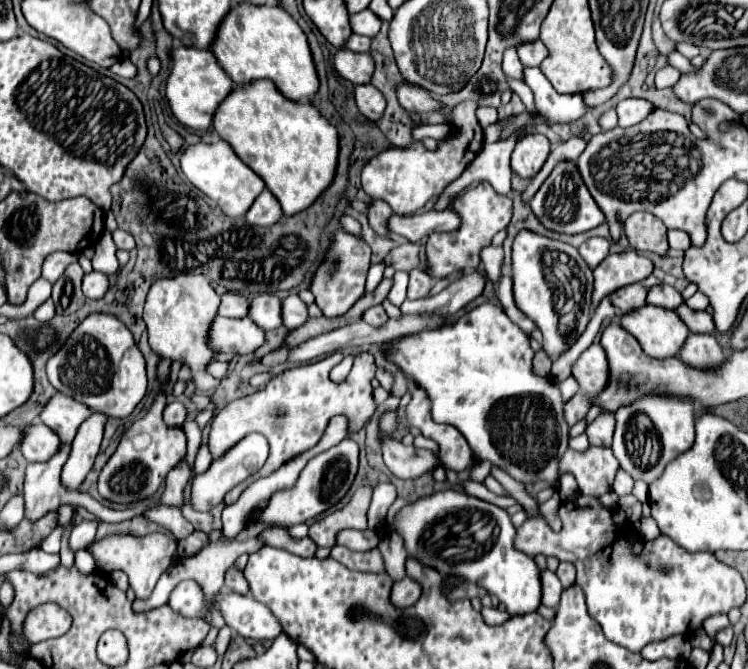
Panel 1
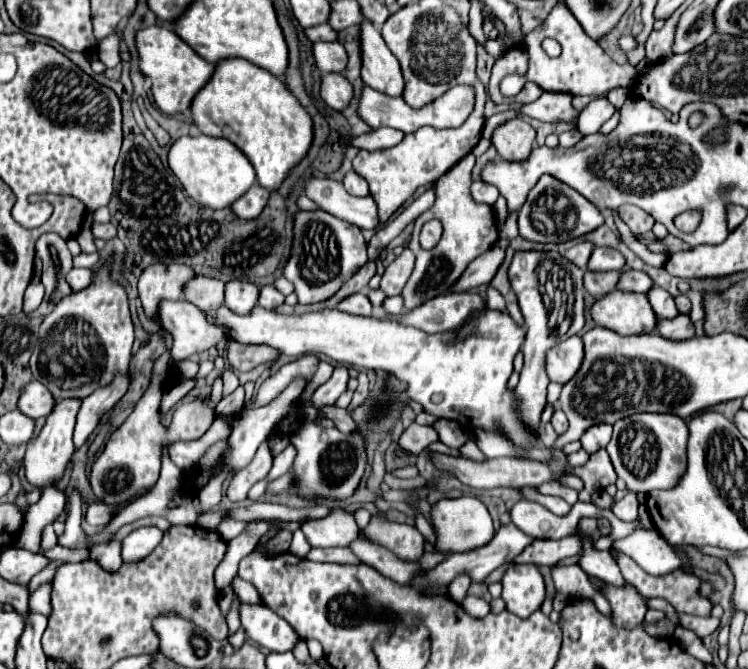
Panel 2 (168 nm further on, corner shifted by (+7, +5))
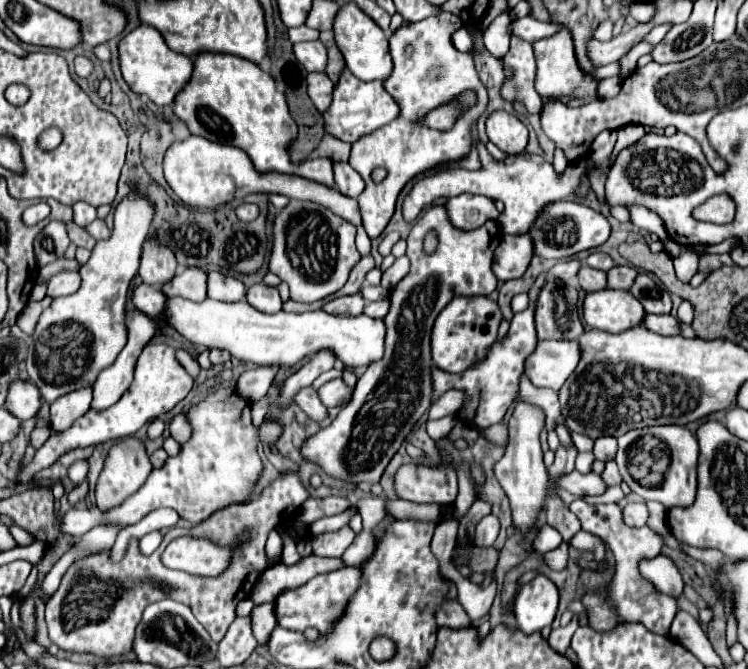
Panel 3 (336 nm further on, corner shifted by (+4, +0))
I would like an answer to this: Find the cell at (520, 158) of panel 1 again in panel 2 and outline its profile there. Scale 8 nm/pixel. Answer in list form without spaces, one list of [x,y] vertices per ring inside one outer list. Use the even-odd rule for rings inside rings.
[[[510,120],[494,130],[492,144],[496,146],[498,154],[506,162],[524,162],[534,148],[536,130],[524,120]]]

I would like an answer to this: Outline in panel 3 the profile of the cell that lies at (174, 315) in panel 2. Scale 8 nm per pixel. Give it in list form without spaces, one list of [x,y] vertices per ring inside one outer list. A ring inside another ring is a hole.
[[[139,283],[133,287],[133,293],[131,293],[131,301],[133,305],[147,313],[147,315],[159,315],[163,311],[163,305],[165,305],[165,295],[159,291],[159,287],[151,287],[151,285],[145,285],[145,283]]]

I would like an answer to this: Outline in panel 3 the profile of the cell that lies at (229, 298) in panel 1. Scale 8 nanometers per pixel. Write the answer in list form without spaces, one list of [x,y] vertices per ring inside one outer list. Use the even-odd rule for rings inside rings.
[[[187,267],[161,287],[167,297],[185,297],[191,301],[203,301],[207,297],[207,273],[197,267]]]

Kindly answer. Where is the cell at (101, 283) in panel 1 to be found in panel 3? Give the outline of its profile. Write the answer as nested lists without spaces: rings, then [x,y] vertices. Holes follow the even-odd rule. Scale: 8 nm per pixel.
[[[61,271],[57,275],[53,275],[53,279],[49,279],[47,283],[47,295],[49,297],[61,297],[61,295],[71,295],[79,289],[81,277],[77,271]]]

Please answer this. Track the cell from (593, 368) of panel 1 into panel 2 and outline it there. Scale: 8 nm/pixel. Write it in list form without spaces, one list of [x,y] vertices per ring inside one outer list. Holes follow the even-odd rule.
[[[572,336],[566,342],[554,346],[546,356],[546,370],[550,380],[566,384],[580,370],[584,360],[584,346],[580,336]]]

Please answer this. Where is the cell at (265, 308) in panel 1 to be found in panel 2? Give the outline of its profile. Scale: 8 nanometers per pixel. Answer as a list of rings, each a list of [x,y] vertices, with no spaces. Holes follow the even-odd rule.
[[[232,280],[226,284],[226,306],[236,314],[248,314],[248,310],[254,310],[258,296],[260,288],[252,282]]]

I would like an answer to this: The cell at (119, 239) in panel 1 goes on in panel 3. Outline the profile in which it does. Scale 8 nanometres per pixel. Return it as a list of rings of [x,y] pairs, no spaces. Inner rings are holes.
[[[95,219],[93,223],[89,223],[89,225],[85,227],[85,231],[87,231],[91,237],[95,237],[95,239],[107,239],[107,237],[111,235],[111,231],[107,229],[107,225],[105,225],[103,219]]]

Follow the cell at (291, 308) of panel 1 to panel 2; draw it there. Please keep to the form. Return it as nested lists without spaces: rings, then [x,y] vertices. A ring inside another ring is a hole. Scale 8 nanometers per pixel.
[[[262,286],[258,304],[268,310],[276,310],[280,304],[284,304],[284,294],[280,294],[274,286]]]

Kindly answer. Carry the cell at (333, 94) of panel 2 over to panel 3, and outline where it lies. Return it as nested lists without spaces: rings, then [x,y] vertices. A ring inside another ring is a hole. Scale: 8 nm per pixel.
[[[309,73],[307,75],[307,95],[311,97],[317,111],[323,113],[331,105],[333,81],[325,73]]]

